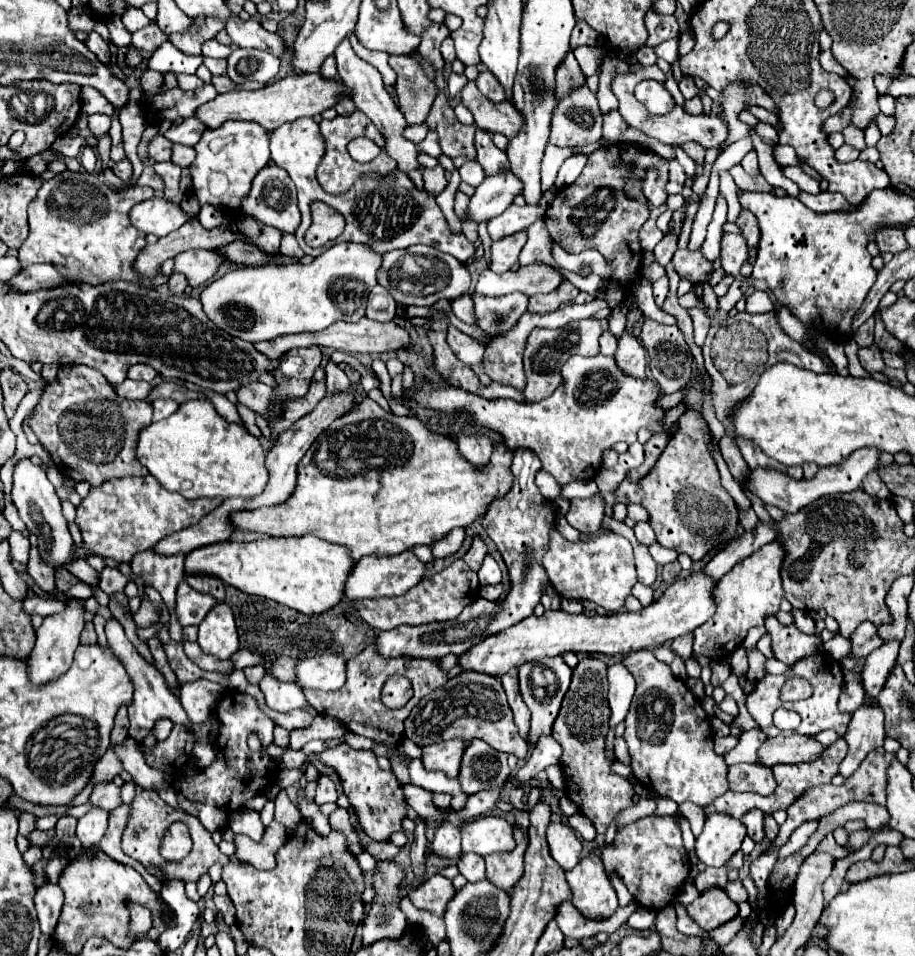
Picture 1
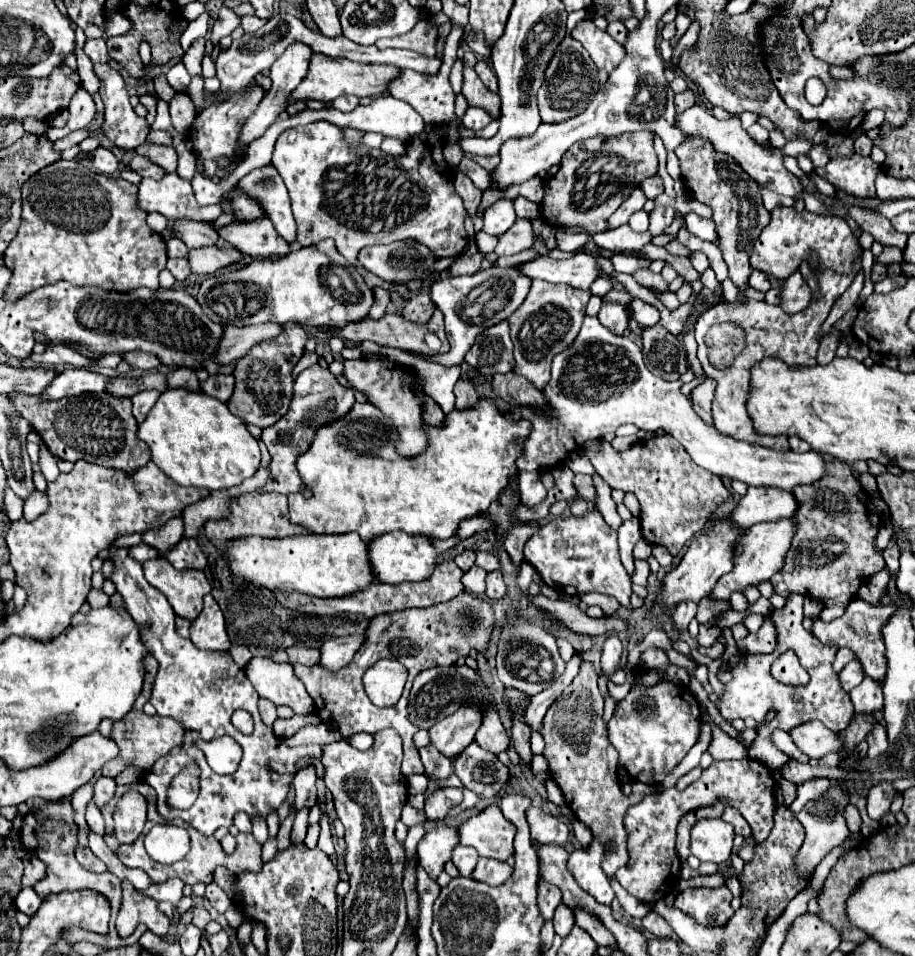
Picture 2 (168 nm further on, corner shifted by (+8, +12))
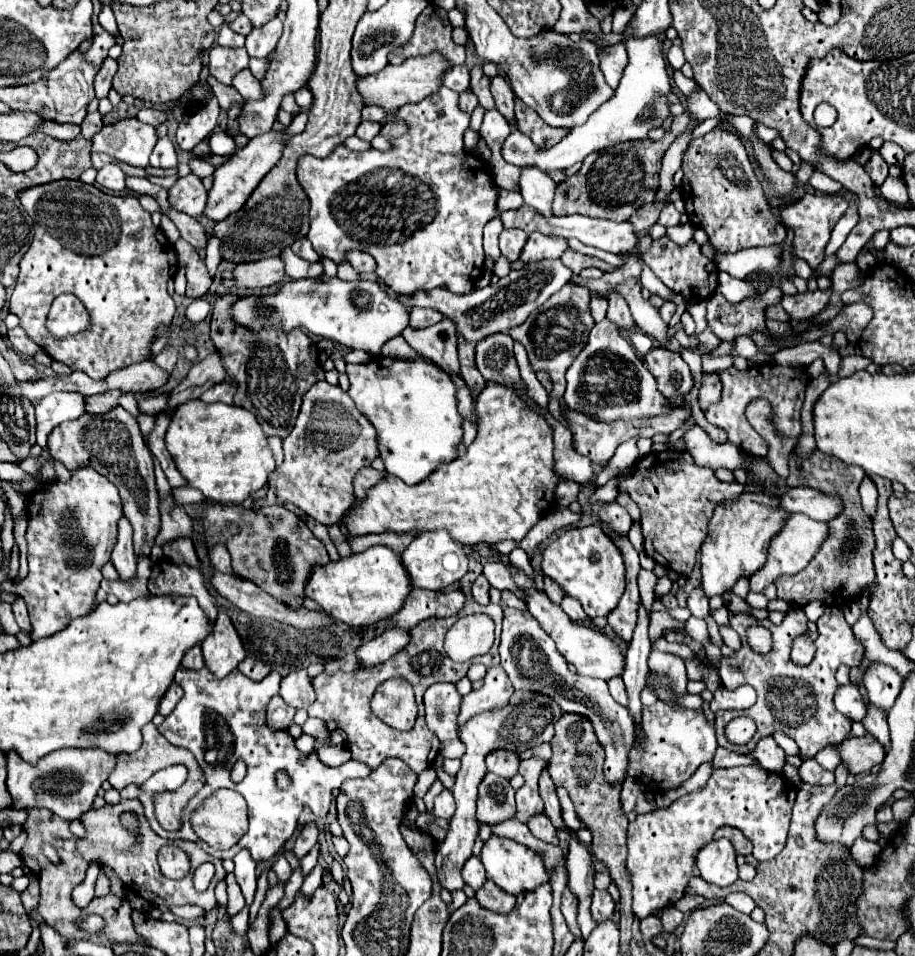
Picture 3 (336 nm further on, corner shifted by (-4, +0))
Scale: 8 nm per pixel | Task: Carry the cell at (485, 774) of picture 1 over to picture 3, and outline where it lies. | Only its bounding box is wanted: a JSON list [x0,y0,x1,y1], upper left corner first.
[477,772,515,824]

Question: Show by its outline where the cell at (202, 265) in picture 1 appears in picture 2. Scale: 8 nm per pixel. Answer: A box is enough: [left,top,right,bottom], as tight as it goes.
[189,246,243,274]

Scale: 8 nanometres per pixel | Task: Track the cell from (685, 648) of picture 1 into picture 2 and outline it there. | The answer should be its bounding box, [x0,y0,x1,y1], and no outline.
[673,602,697,630]

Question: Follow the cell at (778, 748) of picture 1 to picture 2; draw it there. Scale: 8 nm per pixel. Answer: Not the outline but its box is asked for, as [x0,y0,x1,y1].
[791,722,845,758]

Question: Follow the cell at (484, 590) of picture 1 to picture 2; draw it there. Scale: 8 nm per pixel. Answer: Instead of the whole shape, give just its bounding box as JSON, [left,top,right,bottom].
[485,572,507,600]

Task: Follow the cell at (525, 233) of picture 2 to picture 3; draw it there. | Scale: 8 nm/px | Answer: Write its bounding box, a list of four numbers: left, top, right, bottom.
[519,232,567,262]

